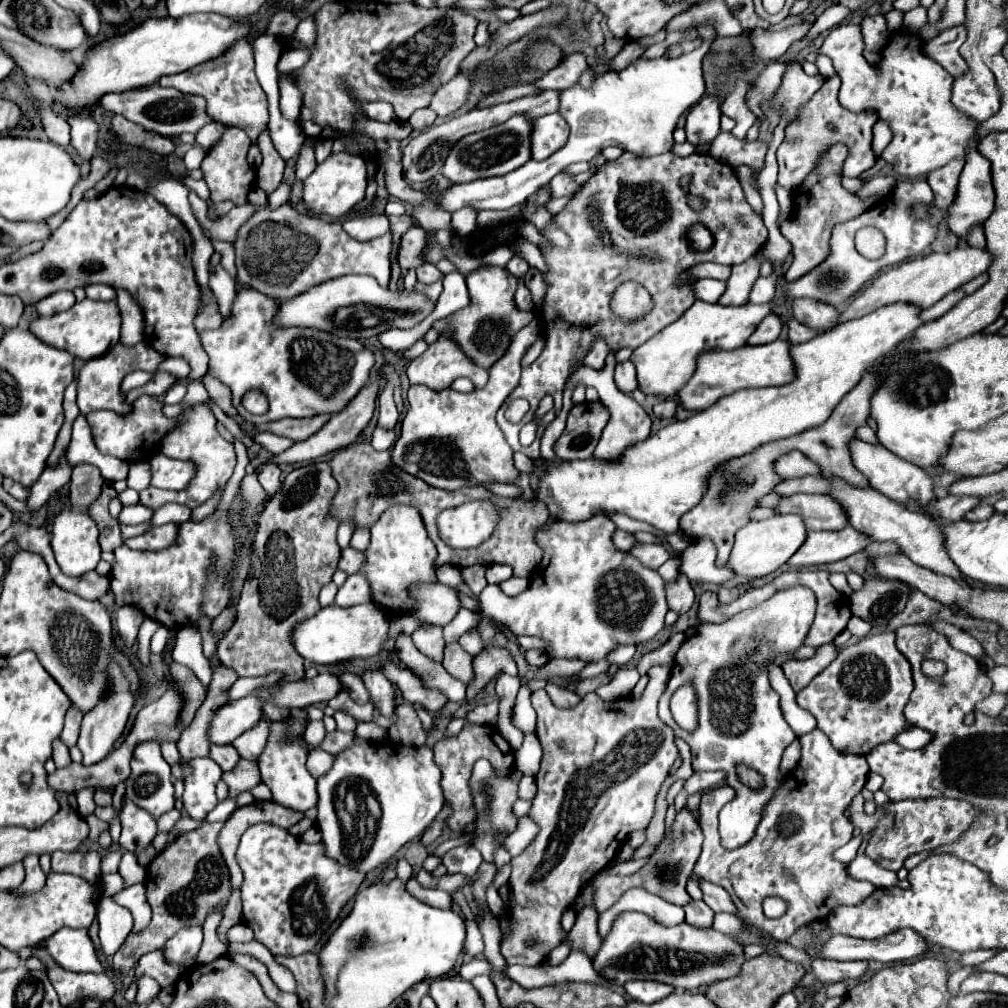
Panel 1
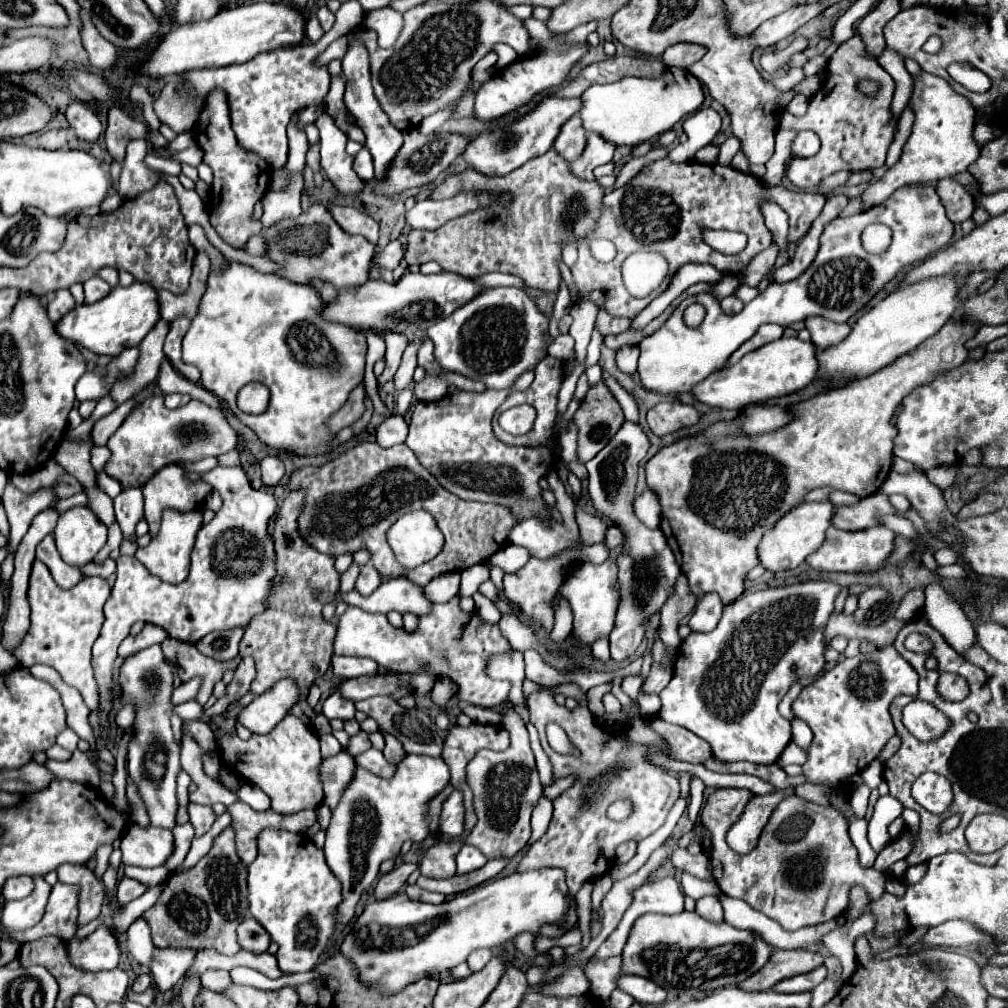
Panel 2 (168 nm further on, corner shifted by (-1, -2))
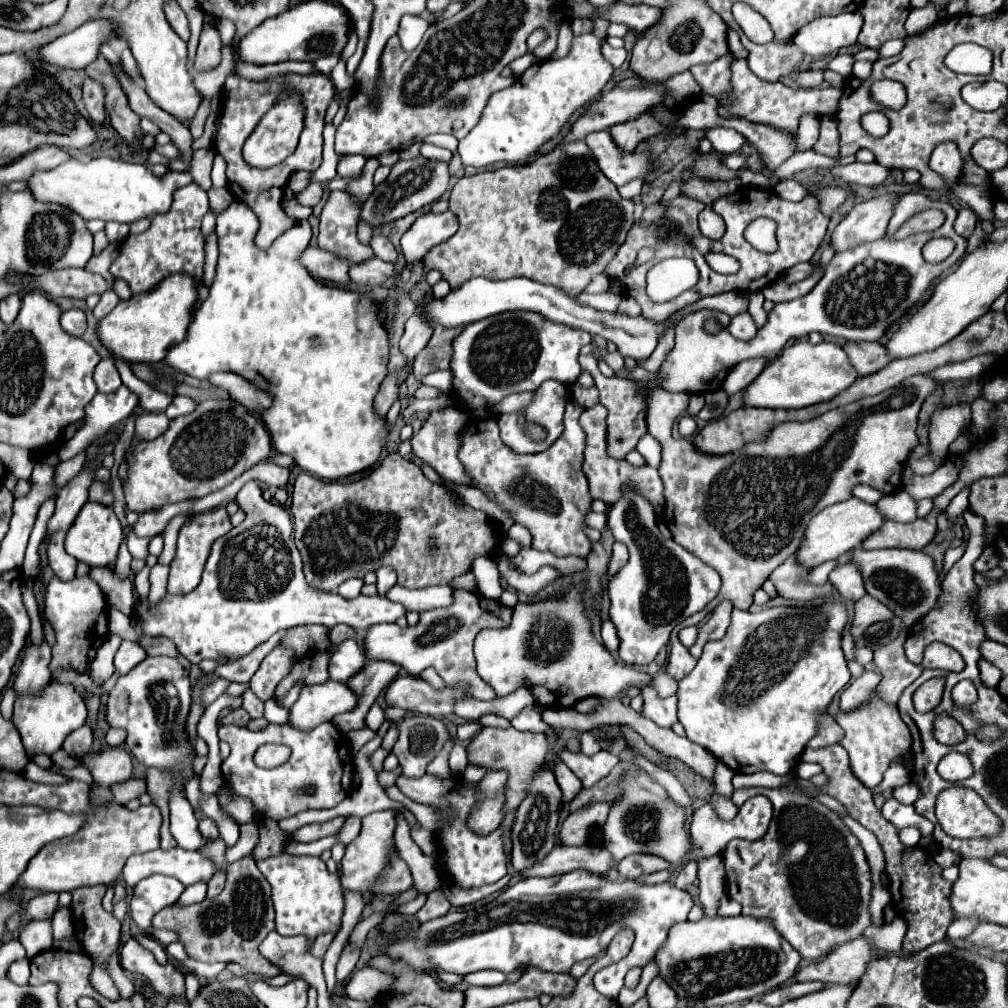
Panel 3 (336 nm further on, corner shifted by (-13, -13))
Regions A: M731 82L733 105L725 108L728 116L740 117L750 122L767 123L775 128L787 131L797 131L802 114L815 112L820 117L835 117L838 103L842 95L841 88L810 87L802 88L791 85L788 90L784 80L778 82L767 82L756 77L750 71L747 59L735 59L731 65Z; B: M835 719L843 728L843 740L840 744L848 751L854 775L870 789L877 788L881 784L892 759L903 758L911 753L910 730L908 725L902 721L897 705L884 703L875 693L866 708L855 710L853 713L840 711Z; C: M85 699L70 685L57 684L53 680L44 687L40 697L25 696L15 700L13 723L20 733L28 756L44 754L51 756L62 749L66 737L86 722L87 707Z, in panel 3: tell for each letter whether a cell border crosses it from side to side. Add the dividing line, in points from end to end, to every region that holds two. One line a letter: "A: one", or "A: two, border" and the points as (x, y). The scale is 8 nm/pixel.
A: one
B: one
C: one

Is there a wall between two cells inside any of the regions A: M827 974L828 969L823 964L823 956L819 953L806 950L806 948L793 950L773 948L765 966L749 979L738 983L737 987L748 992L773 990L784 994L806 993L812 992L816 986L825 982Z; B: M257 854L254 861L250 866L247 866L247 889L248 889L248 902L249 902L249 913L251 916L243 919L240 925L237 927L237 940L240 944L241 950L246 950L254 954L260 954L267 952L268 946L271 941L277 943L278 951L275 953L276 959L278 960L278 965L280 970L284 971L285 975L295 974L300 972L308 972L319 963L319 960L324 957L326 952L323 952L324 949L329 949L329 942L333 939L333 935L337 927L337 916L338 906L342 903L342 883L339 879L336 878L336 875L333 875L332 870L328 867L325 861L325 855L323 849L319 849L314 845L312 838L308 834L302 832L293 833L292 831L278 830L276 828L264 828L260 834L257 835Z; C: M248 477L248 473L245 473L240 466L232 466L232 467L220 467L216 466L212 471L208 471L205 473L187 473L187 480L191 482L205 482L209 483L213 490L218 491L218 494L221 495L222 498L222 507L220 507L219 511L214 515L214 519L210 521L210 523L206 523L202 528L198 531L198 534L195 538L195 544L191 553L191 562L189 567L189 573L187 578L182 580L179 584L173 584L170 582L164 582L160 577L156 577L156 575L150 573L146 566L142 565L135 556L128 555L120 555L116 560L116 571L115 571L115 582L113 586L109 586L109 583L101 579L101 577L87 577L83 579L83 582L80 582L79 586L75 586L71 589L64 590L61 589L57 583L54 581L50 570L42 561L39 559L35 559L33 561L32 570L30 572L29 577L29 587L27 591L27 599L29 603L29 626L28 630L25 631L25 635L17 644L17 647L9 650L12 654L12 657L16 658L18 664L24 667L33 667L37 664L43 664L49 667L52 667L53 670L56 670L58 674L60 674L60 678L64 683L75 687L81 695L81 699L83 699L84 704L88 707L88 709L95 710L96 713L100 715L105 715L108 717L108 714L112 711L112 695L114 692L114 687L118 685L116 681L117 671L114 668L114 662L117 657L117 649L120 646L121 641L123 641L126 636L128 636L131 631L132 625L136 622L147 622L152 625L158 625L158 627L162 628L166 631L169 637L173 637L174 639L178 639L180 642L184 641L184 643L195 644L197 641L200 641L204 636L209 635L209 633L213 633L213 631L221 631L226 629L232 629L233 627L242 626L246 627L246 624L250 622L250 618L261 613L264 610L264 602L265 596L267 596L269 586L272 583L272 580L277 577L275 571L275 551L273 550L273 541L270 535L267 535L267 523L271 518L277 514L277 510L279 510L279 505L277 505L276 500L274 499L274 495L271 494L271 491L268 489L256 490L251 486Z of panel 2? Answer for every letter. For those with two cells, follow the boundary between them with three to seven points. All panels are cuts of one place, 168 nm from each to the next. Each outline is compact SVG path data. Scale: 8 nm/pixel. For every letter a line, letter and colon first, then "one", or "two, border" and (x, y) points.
A: two, border (822, 964), (807, 972), (780, 980), (773, 989)
B: two, border (250, 916), (263, 928), (271, 940)
C: two, border (111, 587), (102, 607), (104, 620), (91, 646), (90, 667), (98, 694), (95, 710)

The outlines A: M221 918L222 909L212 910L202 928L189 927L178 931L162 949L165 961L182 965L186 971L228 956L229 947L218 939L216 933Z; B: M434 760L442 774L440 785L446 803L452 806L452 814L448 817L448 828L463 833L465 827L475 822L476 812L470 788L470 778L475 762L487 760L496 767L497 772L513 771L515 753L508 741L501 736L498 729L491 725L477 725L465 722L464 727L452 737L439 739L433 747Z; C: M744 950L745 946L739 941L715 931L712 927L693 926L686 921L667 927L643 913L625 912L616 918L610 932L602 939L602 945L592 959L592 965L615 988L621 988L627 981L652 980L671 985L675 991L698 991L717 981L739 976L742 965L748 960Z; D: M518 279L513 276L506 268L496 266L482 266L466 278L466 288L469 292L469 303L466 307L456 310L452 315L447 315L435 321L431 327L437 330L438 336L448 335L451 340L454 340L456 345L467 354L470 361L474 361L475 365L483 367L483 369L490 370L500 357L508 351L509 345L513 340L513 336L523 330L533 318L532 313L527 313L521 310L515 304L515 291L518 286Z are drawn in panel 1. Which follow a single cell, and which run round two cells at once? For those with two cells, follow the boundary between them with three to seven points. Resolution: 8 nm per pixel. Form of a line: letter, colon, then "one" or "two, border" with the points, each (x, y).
A: two, border (202, 928), (201, 943), (195, 955), (195, 963), (197, 965)
B: one
C: one
D: one

